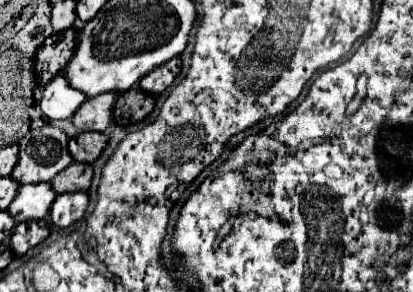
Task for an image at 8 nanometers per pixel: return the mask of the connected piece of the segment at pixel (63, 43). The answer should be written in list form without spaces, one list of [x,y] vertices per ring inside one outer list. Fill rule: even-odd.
[[[65,30],[49,36],[35,52],[35,82],[45,86],[51,82],[71,60],[75,48],[75,30]]]

